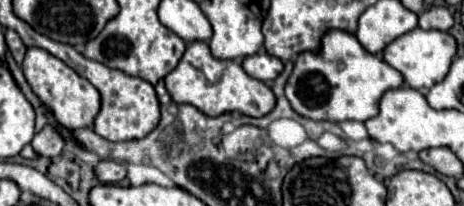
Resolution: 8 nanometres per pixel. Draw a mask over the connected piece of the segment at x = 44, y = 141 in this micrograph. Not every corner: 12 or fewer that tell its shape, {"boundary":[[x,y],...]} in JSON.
{"boundary":[[53,124],[31,140],[33,150],[47,158],[59,156],[65,140]]}

